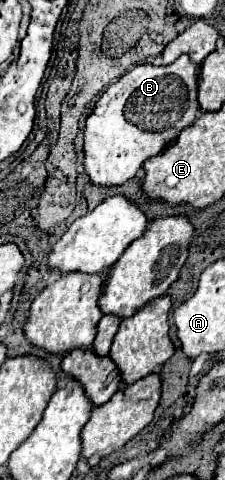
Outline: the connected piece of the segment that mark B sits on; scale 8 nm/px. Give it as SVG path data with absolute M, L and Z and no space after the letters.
M182 54L178 60L174 60L172 64L168 66L154 66L154 64L136 64L130 72L126 72L116 84L112 84L102 96L100 100L96 102L96 108L94 112L88 116L86 120L86 130L84 130L84 168L90 176L90 180L94 184L100 184L100 186L118 186L118 184L124 184L126 180L134 178L136 172L142 168L142 164L150 158L150 156L156 156L164 146L168 146L186 126L194 124L194 120L200 116L200 104L198 104L198 66L186 56Z

